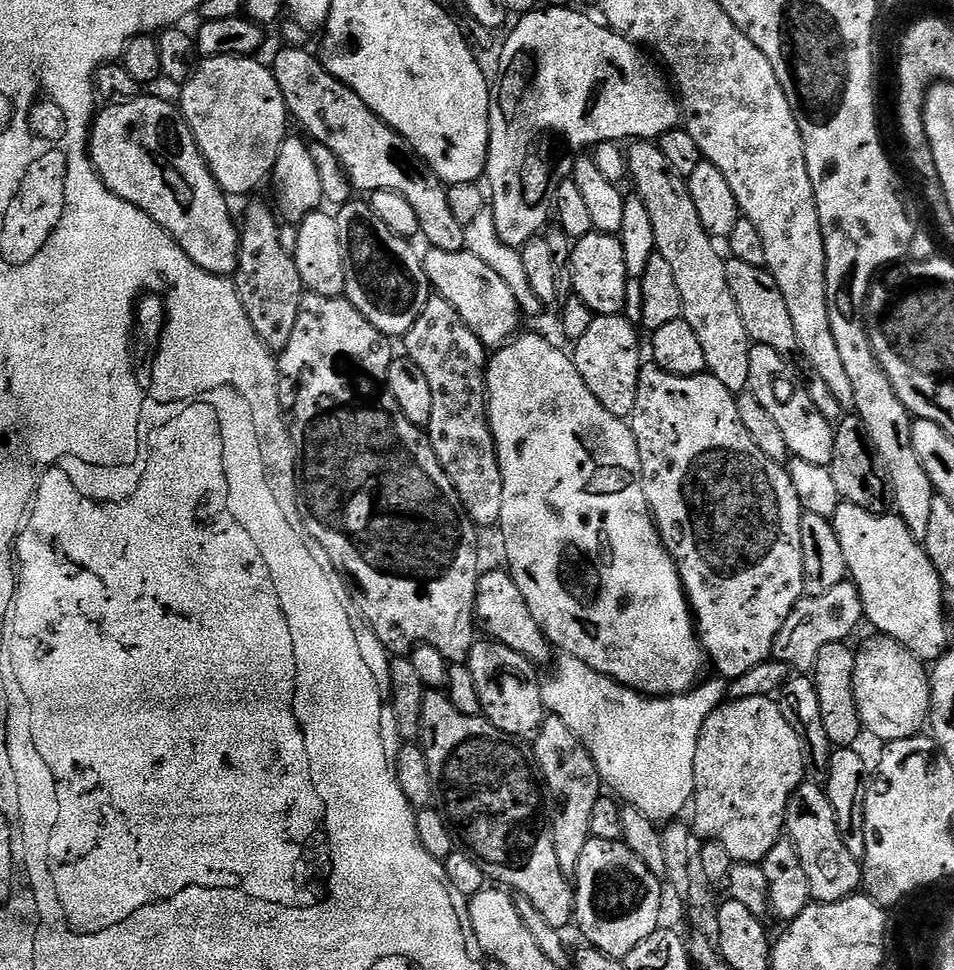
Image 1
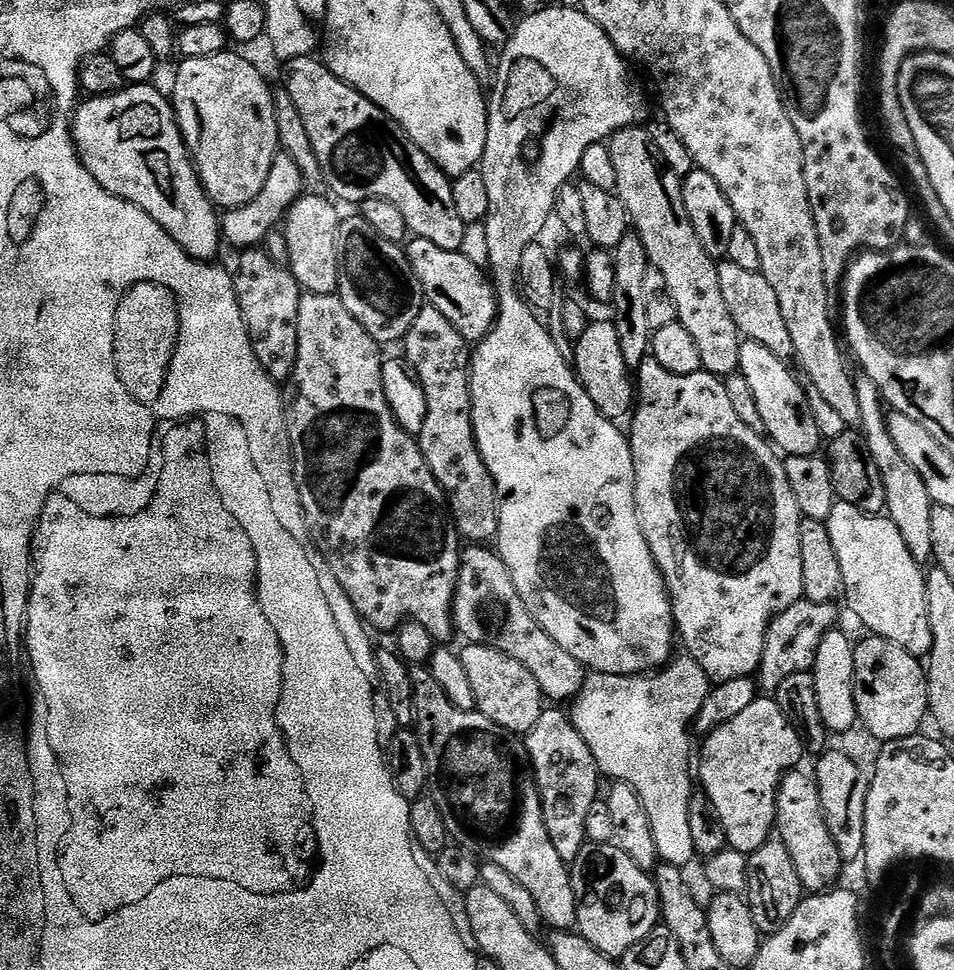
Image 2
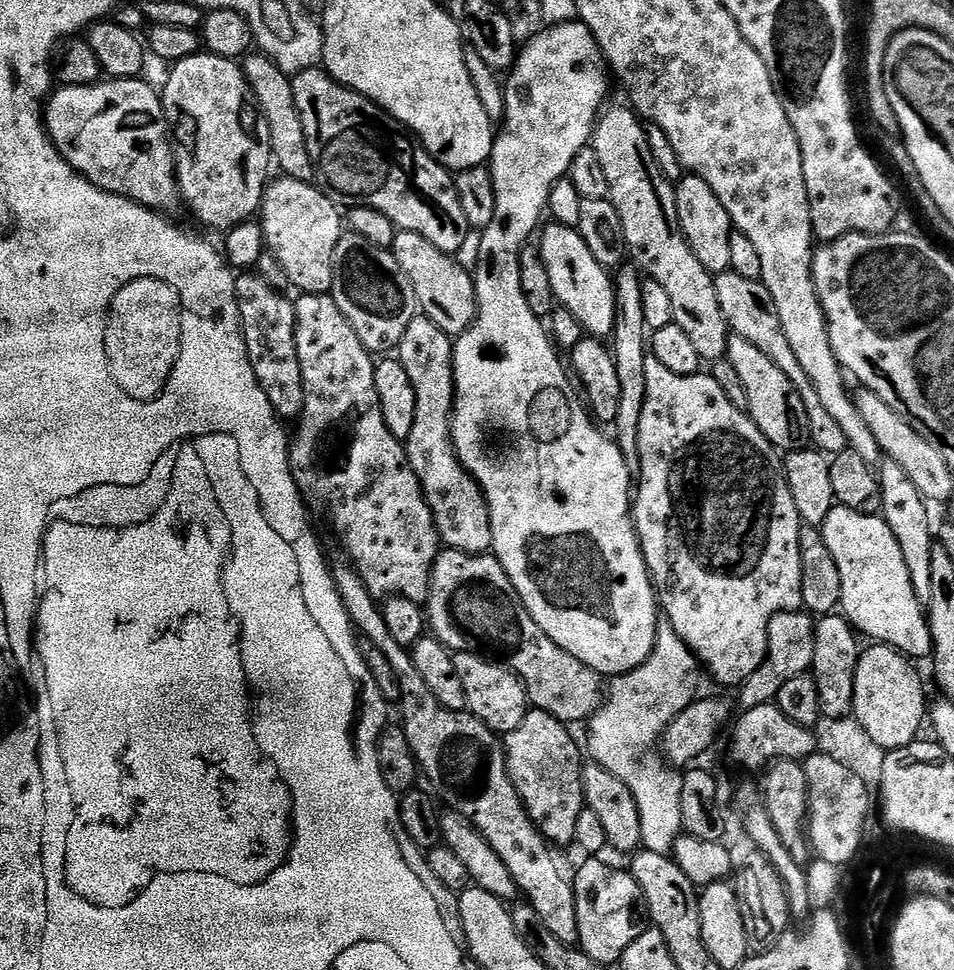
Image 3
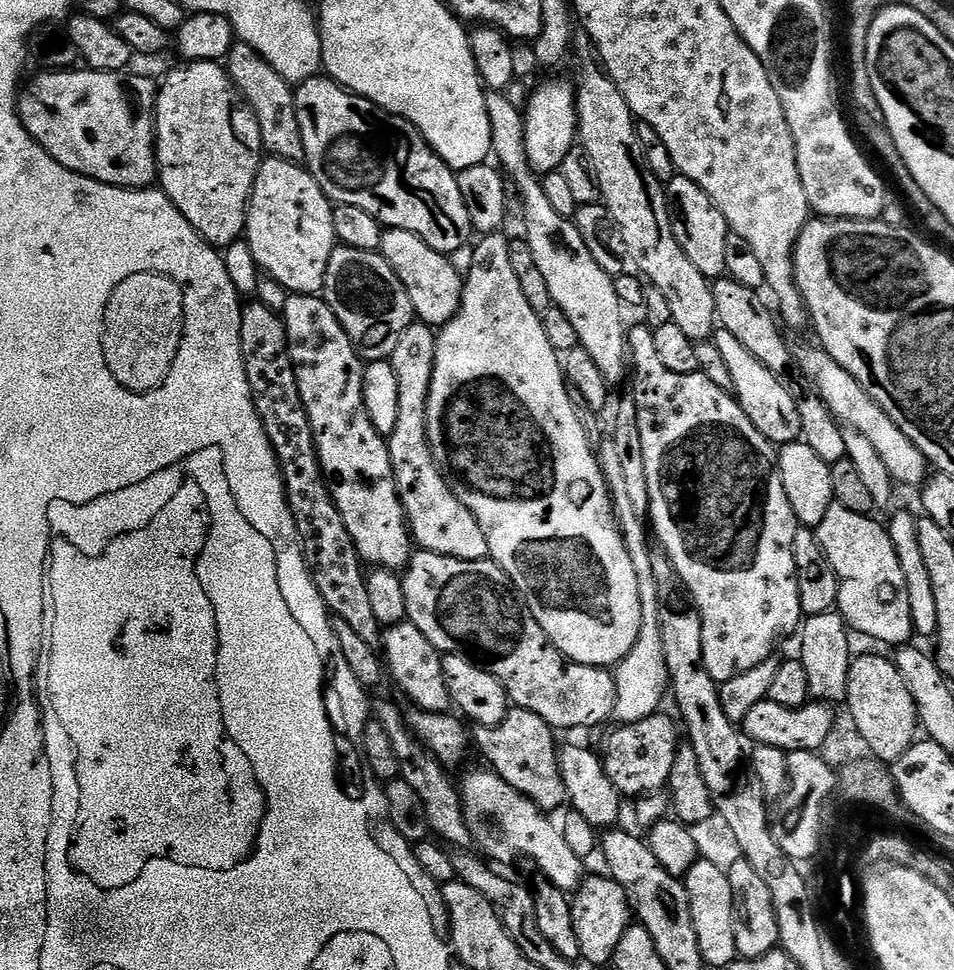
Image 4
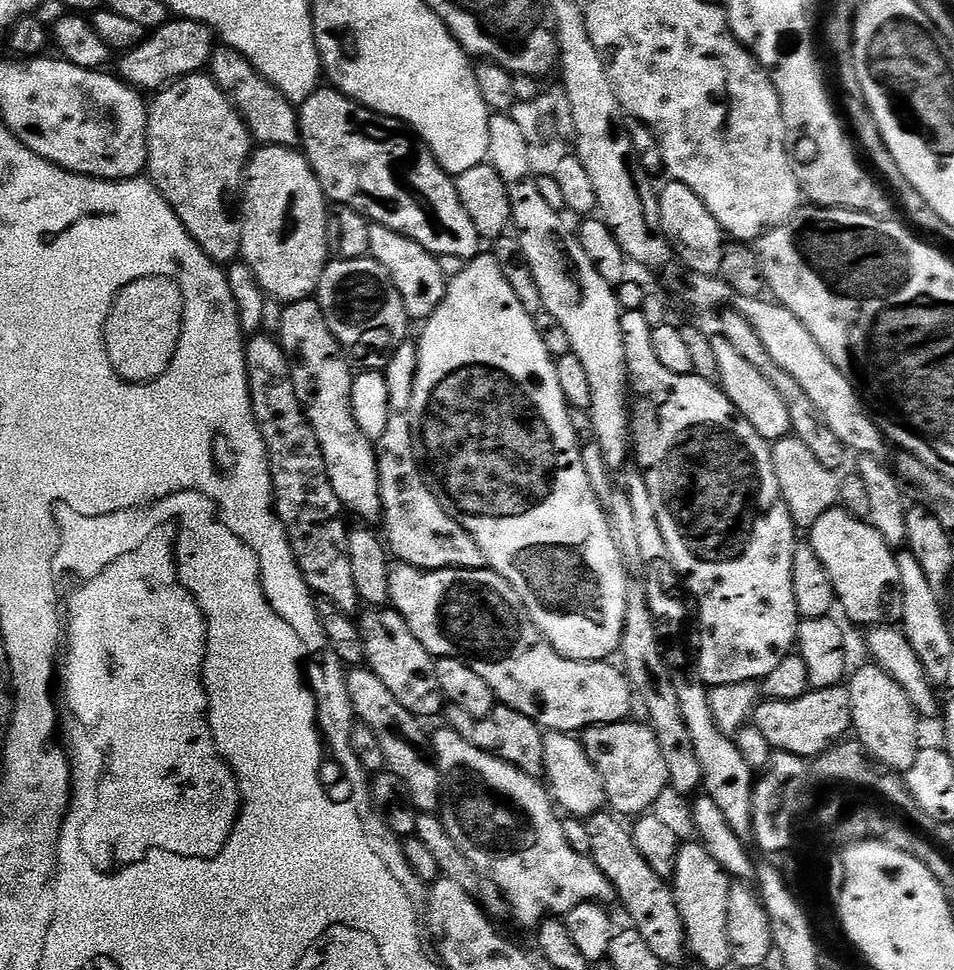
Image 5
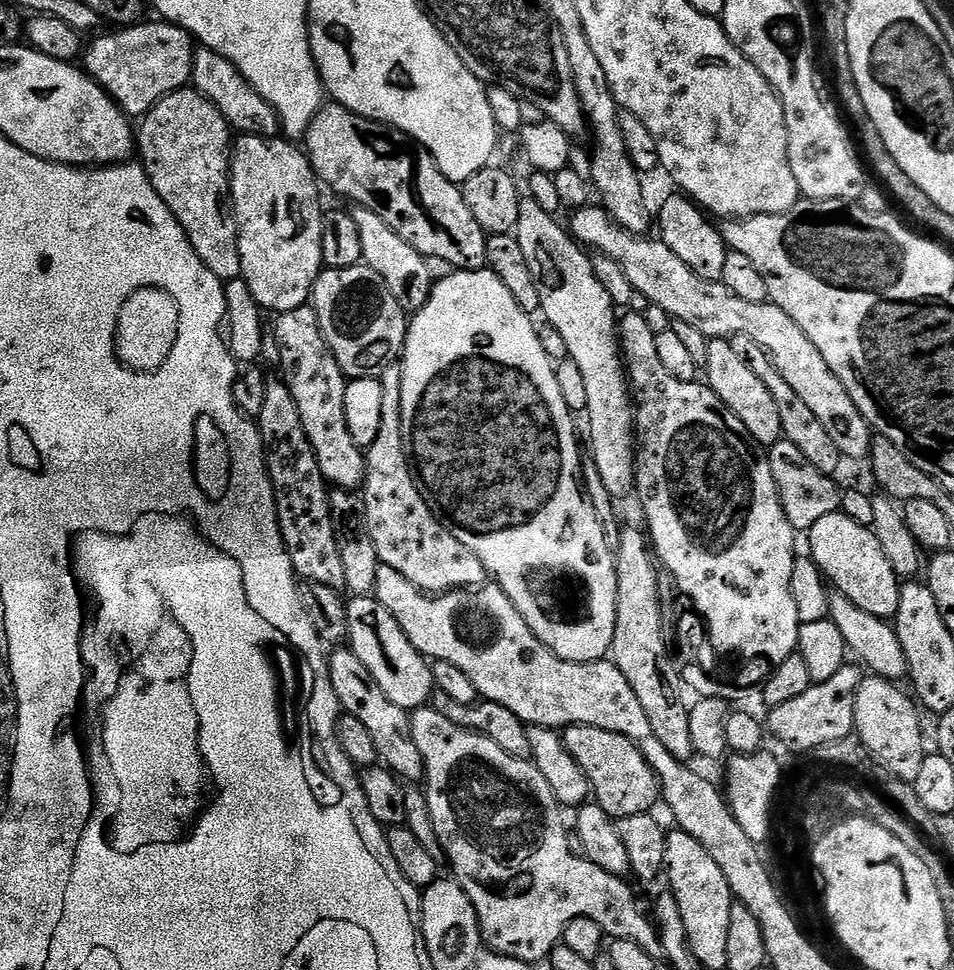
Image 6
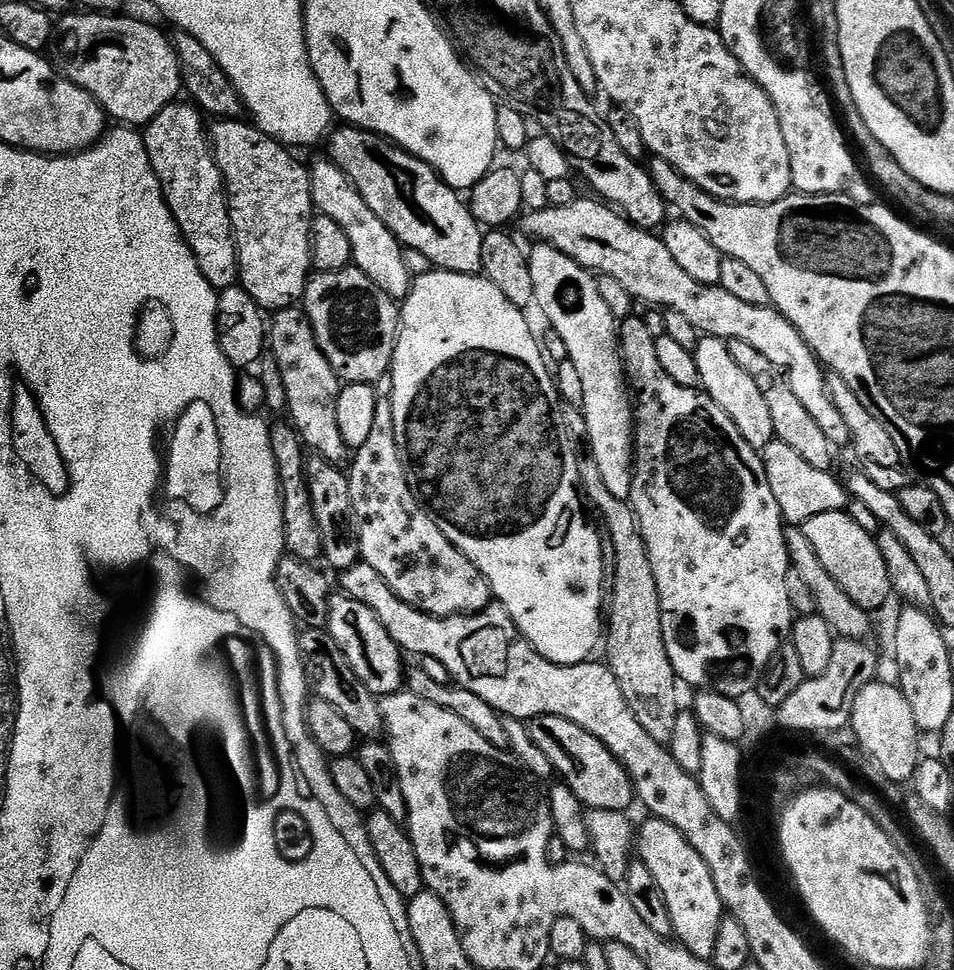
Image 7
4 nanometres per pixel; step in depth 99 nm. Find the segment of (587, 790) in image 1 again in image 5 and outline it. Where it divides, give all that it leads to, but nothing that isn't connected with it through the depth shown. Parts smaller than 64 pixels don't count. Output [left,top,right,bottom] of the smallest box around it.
[446,703,544,778]

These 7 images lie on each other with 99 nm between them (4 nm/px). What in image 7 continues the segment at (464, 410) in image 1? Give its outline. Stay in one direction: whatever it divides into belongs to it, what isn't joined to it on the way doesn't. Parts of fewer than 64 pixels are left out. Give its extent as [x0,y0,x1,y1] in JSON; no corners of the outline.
[347,395,493,616]

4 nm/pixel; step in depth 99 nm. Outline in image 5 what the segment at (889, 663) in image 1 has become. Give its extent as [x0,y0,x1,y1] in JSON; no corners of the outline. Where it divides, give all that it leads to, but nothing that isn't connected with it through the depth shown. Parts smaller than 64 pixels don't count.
[847,662,922,774]

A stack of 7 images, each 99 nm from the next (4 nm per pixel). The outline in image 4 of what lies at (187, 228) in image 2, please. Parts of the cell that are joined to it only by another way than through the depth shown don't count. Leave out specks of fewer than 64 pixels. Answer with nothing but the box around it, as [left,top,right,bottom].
[18,71,158,188]

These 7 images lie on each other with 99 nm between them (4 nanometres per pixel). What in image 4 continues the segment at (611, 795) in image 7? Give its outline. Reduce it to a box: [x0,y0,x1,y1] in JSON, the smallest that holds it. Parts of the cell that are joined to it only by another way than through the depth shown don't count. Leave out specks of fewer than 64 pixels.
[602,715,682,798]

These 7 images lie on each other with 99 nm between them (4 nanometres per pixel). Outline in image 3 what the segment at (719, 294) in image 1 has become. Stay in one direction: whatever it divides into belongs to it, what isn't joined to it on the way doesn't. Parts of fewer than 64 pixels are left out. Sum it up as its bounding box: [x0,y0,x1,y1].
[590,106,730,362]

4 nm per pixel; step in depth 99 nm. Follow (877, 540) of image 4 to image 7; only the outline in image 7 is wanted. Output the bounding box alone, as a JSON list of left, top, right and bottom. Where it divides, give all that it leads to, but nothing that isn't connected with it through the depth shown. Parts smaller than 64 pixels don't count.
[802,511,893,610]

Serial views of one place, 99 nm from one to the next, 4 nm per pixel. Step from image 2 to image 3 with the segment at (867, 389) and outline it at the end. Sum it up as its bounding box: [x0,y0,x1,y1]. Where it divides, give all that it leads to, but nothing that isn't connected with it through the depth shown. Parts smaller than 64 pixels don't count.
[878,458,934,602]

